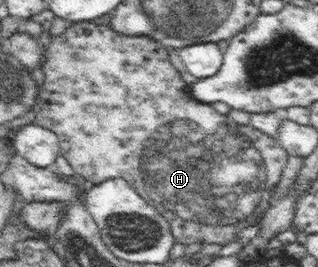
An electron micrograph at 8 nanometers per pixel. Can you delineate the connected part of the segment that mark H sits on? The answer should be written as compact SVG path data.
M99 20L97 26L101 26L101 28L95 30L93 21L72 23L63 34L51 36L51 41L43 51L43 62L39 65L44 73L44 80L39 87L39 92L36 92L36 101L33 102L31 108L35 115L33 124L51 130L58 137L60 154L74 168L78 181L89 180L89 182L98 185L104 180L125 179L135 192L152 202L158 211L166 217L177 243L181 241L186 246L196 241L204 241L206 243L219 242L221 246L225 246L233 242L241 230L257 223L268 211L268 201L271 200L271 194L275 192L275 188L279 188L279 176L283 176L283 168L287 168L287 151L271 136L260 132L250 124L239 125L228 115L219 114L211 104L201 103L199 100L193 99L190 91L186 90L189 88L189 84L183 81L179 72L176 71L169 54L165 60L161 60L159 52L149 48L153 44L147 42L141 56L139 54L129 56L131 54L129 52L129 40L125 44L121 44L121 42L115 42L115 38L113 38L113 44L109 44L105 40L109 36L107 32L112 32L112 29L105 20Z

